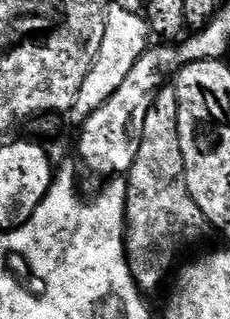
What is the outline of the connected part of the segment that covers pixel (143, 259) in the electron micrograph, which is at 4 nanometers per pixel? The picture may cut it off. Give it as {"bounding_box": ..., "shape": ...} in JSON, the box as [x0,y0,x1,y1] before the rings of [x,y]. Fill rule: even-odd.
{"bounding_box":[126,85,210,292],"shape":[[[175,85],[161,86],[154,104],[150,104],[146,124],[142,124],[142,144],[138,144],[138,156],[134,156],[134,164],[128,170],[126,181],[126,256],[138,288],[151,292],[163,284],[176,258],[176,249],[187,238],[204,238],[210,234],[202,208],[194,204],[194,196],[190,196],[190,188],[186,188],[186,172],[178,140],[178,96]]]}

